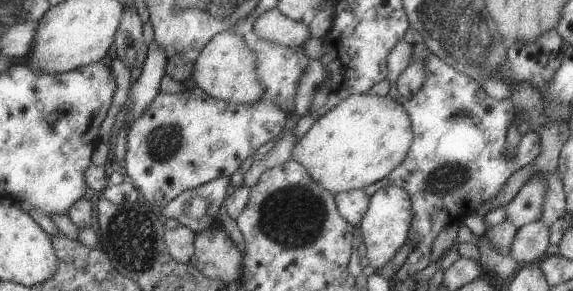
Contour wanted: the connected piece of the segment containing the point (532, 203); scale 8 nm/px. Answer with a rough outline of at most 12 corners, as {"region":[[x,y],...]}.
{"region":[[542,173],[530,177],[506,205],[490,209],[485,228],[538,221],[546,194]]}

